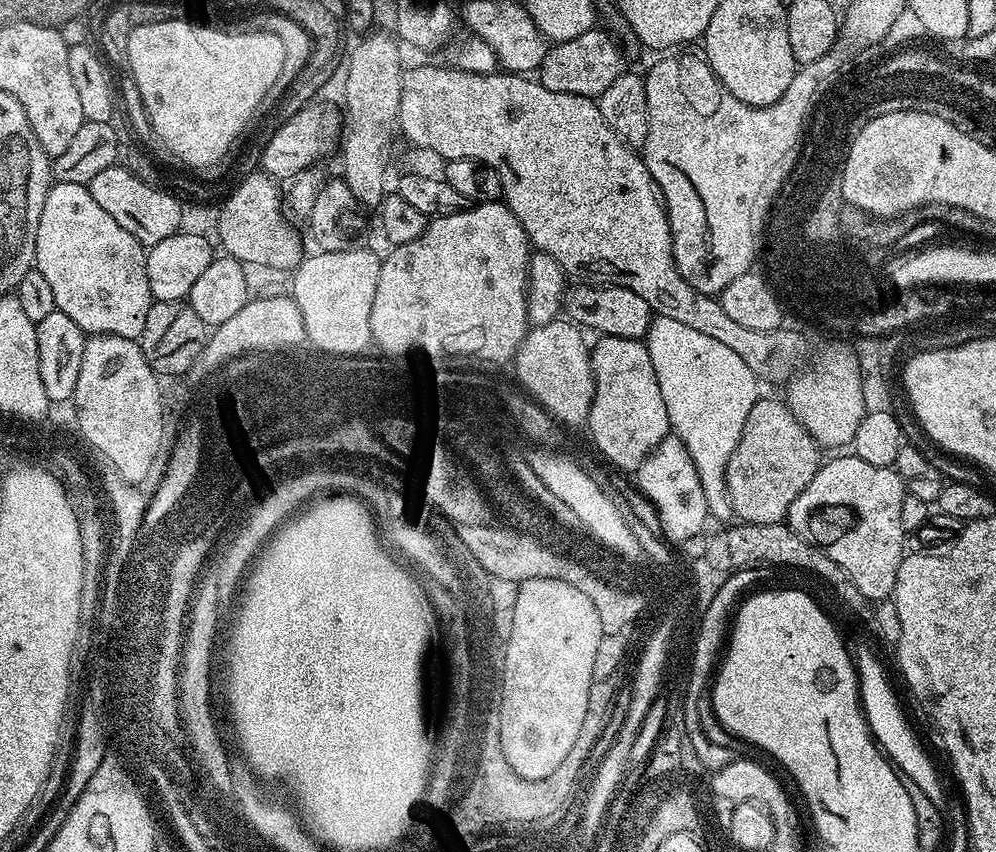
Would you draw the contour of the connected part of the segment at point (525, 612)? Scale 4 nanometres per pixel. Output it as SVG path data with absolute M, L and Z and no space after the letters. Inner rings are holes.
M528 584L524 592L520 592L520 601L516 603L516 628L512 628L512 641L508 647L508 676L504 676L504 748L508 748L508 763L517 771L524 771L524 776L543 776L547 774L548 768L552 768L566 758L570 751L570 746L574 745L574 740L582 725L582 718L586 713L586 702L592 684L594 674L594 660L598 654L600 643L604 638L602 626L596 624L596 611L580 592L572 592L572 587L565 584Z

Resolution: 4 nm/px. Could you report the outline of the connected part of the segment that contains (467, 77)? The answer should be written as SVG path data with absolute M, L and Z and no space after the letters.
M420 64L417 68L412 69L409 67L401 78L399 135L401 132L414 147L425 148L428 152L437 152L442 159L449 160L449 162L475 160L485 164L490 170L494 170L500 178L503 203L507 204L511 212L518 218L522 230L528 236L529 245L537 252L550 254L550 258L554 258L554 262L558 262L569 277L577 276L576 280L580 282L599 282L601 285L625 287L644 298L655 315L674 318L674 322L682 322L685 326L690 326L692 329L700 331L701 334L707 334L717 342L724 343L725 346L736 344L736 332L745 332L746 326L741 326L739 322L734 322L734 318L727 316L716 296L707 296L696 292L694 286L690 286L690 282L686 282L682 278L682 274L678 274L676 263L672 257L672 231L668 221L668 212L664 208L663 199L658 195L656 183L653 182L652 175L649 174L643 159L637 153L635 156L628 149L631 147L616 135L616 131L608 124L608 120L602 118L599 103L595 99L580 97L578 94L552 93L540 84L539 79L529 78L524 74L517 75L507 76L504 70L487 74L461 72L455 66L439 68L436 64Z

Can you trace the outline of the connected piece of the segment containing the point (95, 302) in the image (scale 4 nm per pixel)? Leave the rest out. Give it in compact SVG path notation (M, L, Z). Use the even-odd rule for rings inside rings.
M74 182L53 183L46 194L46 206L42 206L42 218L38 218L35 271L46 277L56 303L56 311L66 314L86 334L121 336L136 340L146 326L146 314L152 305L150 282L146 278L146 248L130 234L122 230L90 194L87 184Z

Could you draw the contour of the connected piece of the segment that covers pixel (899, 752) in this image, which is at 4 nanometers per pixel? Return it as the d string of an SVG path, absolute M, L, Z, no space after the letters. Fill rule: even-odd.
M866 645L860 652L860 672L864 672L864 674L857 680L861 708L864 711L868 728L872 732L872 737L889 761L900 772L909 775L921 787L925 795L929 796L930 802L943 807L946 804L946 798L938 774L910 728L905 714L898 706L898 698L884 674L881 662L873 652L874 650L869 645Z

